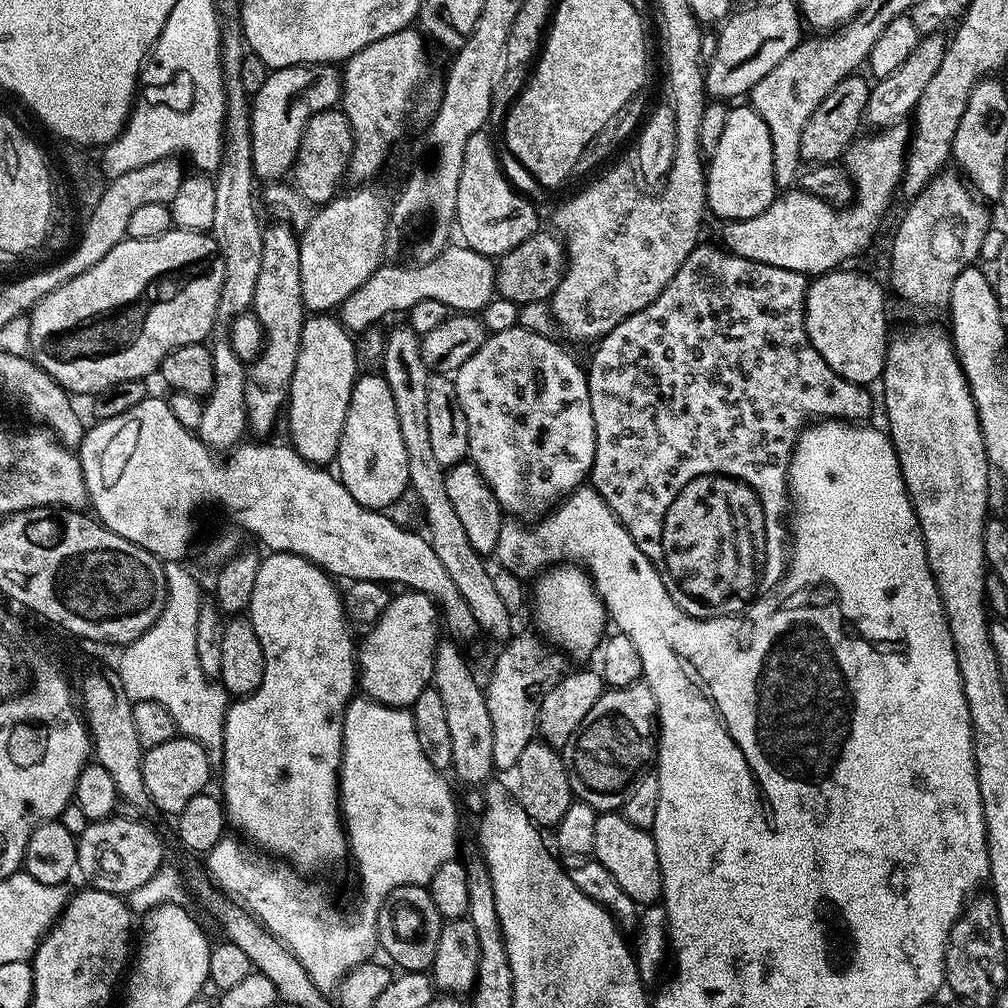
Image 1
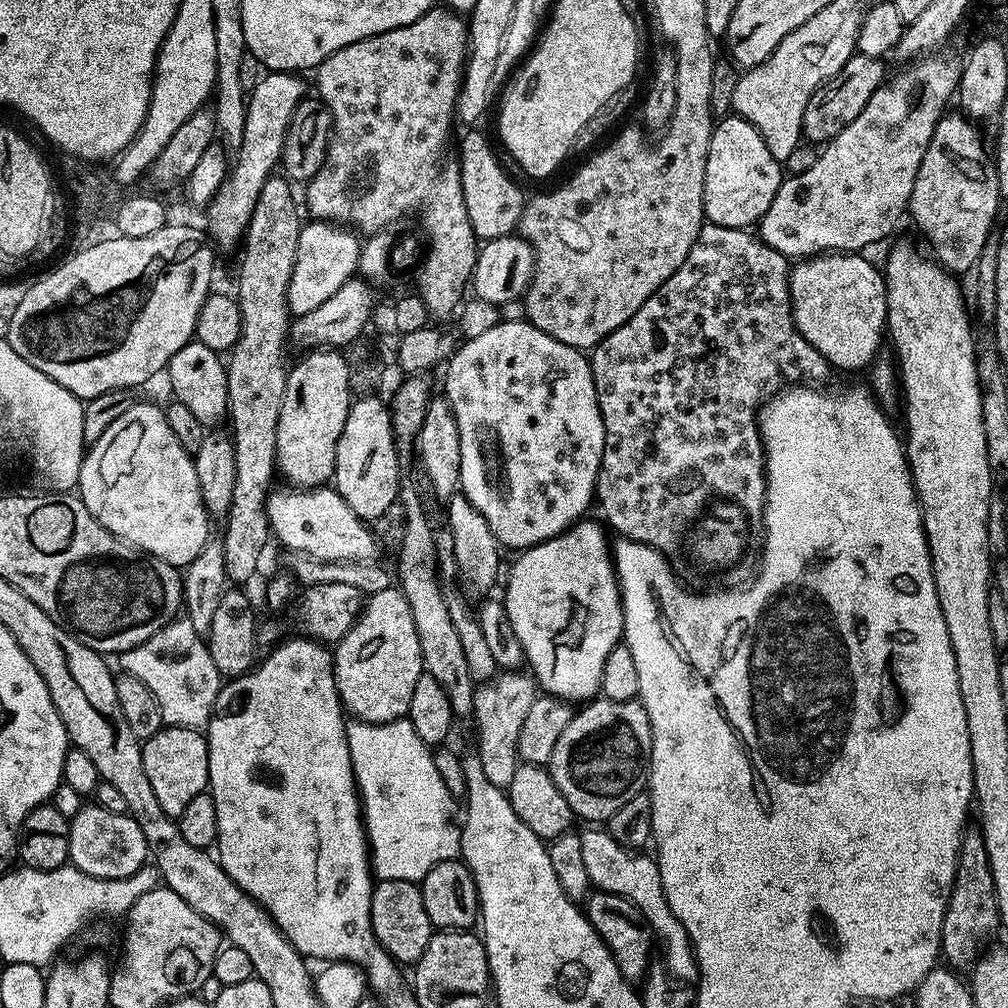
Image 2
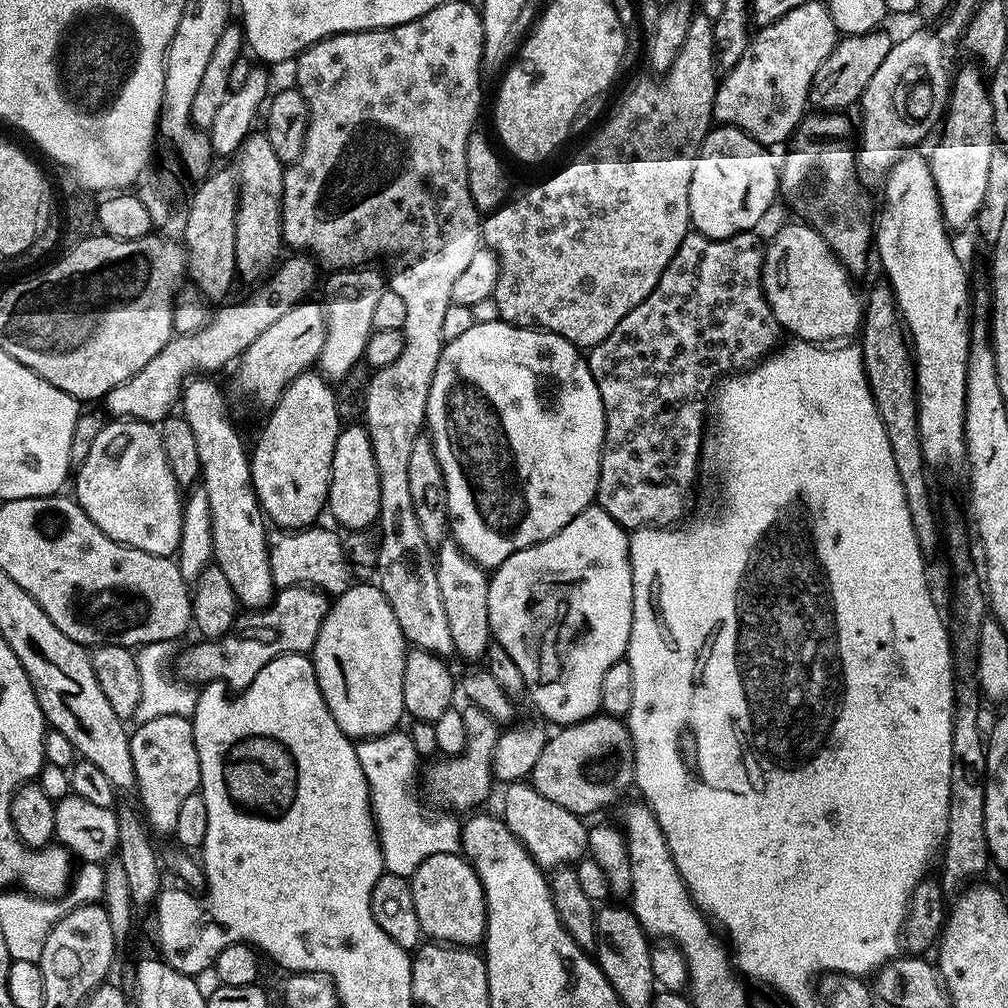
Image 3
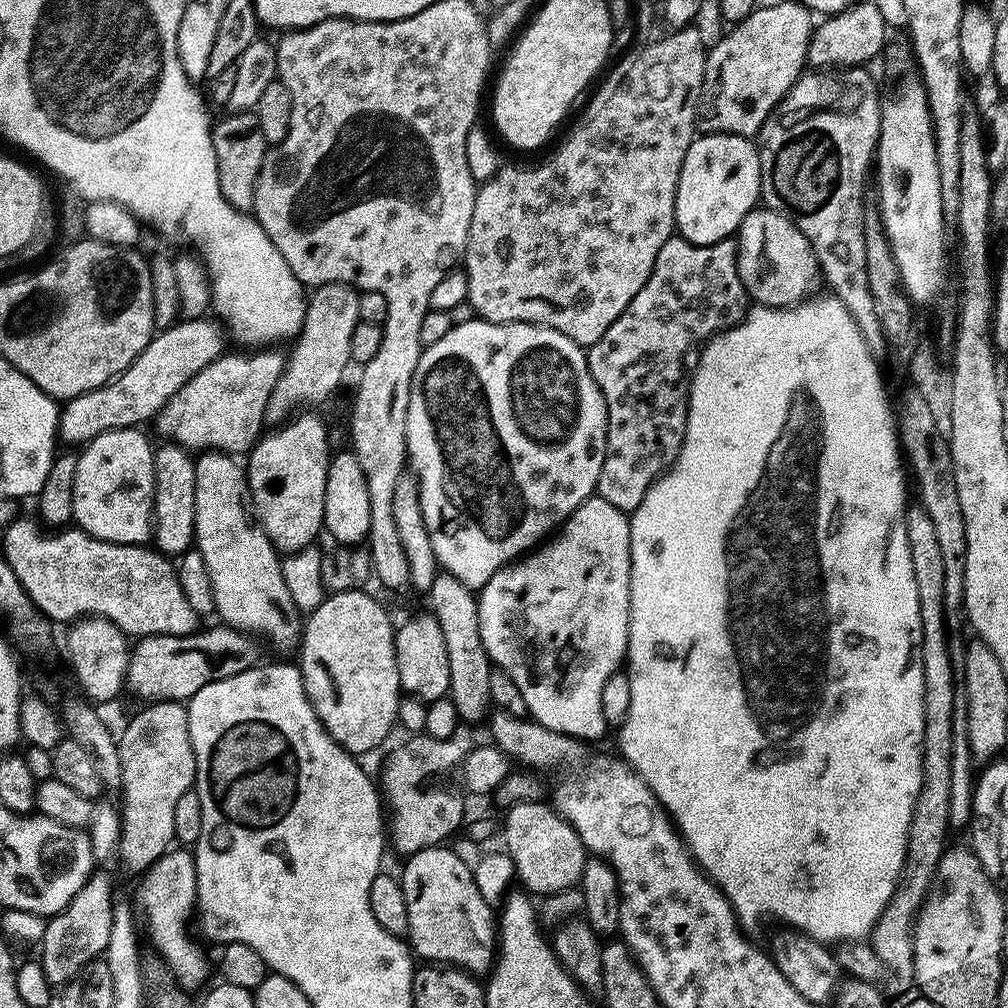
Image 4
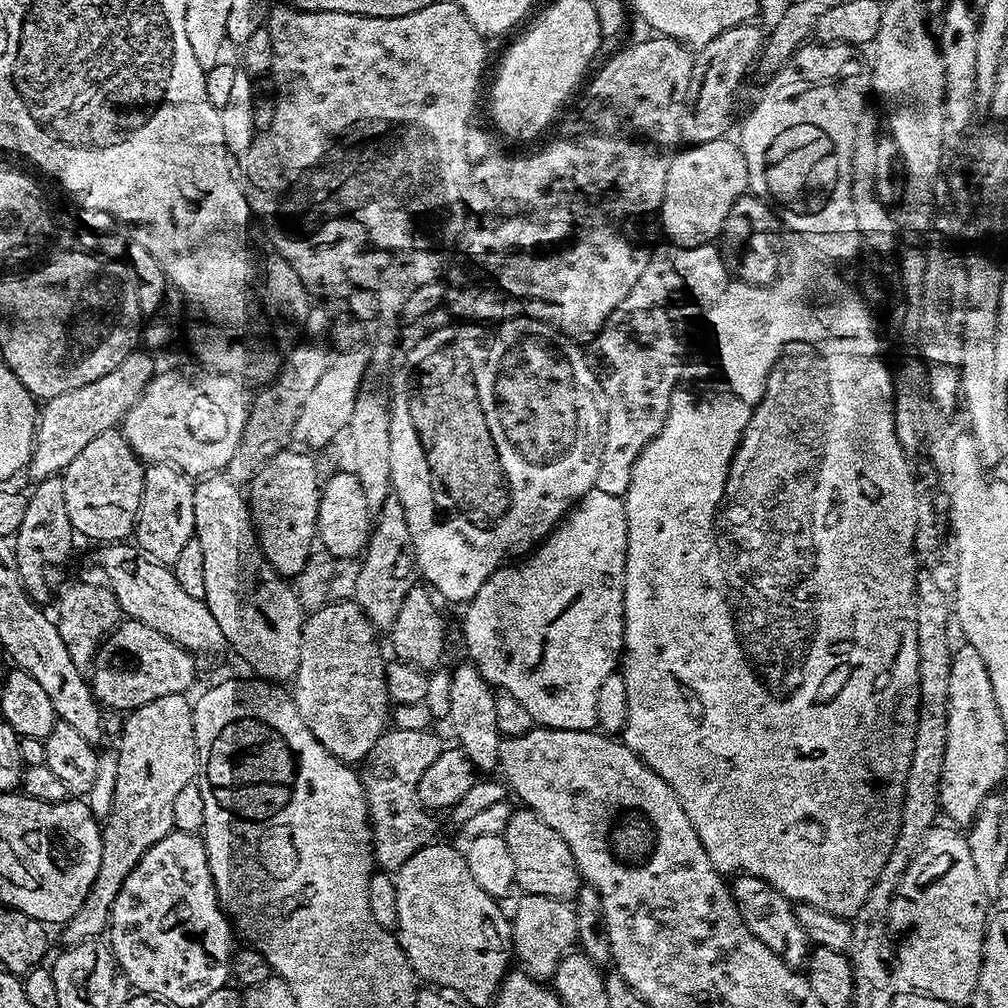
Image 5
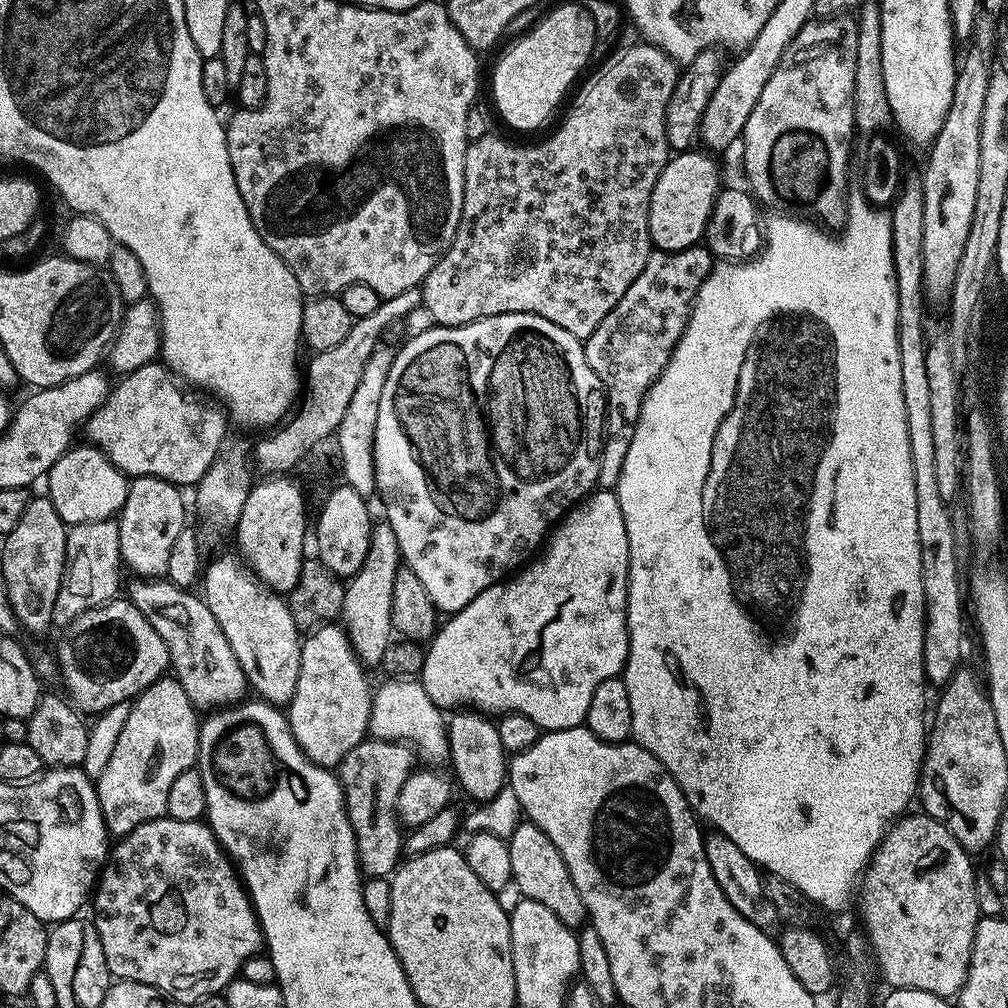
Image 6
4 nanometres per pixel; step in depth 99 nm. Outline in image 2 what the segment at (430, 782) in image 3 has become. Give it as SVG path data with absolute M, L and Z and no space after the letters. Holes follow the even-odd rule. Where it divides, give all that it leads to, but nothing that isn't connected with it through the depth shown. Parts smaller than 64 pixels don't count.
M500 670L490 680L483 681L472 694L471 719L476 720L476 744L478 766L494 786L507 790L510 778L518 763L518 733L530 706L534 706L538 695L538 685L531 675L524 670Z

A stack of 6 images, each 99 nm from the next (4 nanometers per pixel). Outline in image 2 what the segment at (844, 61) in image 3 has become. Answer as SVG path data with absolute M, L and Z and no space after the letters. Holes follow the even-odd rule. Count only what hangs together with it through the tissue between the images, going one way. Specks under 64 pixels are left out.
M852 56L850 62L846 62L846 66L842 66L842 70L838 70L838 74L834 74L834 78L830 78L827 84L810 98L810 102L806 102L803 139L813 140L816 146L823 146L838 134L842 134L842 130L846 130L846 126L850 126L850 122L854 122L854 118L862 114L874 90L878 90L880 85L885 83L884 63L879 56Z

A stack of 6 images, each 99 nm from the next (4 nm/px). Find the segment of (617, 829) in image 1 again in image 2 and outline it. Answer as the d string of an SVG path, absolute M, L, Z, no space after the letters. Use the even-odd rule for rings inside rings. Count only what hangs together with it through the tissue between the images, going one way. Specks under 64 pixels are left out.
M588 826L585 832L579 833L582 842L582 859L586 865L586 874L590 874L592 888L618 894L634 906L644 916L644 921L652 930L652 935L658 941L658 952L662 957L662 963L673 981L689 986L695 985L700 978L700 971L696 965L696 955L692 952L692 943L686 934L686 926L678 922L678 918L670 910L670 906L664 897L664 887L660 877L660 867L651 855L643 856L645 853L640 850L624 848L600 826Z

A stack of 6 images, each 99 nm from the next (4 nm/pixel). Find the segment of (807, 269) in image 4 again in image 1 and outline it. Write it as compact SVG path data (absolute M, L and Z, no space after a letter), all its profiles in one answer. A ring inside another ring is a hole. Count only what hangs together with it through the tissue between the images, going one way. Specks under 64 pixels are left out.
M848 270L826 272L809 283L804 303L806 334L830 370L855 384L872 386L884 375L890 339L884 292L870 277L844 271Z

